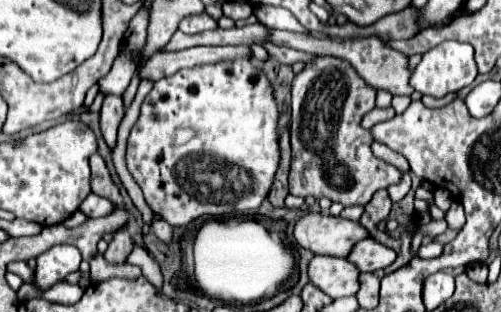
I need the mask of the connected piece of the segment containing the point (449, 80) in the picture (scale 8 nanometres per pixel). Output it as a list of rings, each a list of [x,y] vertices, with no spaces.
[[[452,40],[452,42],[438,44],[436,48],[428,50],[422,56],[420,64],[416,66],[416,70],[410,76],[410,84],[420,94],[428,94],[428,96],[434,96],[434,98],[442,98],[448,92],[458,92],[464,86],[472,84],[474,78],[476,78],[476,74],[478,74],[478,66],[474,62],[474,48],[470,44],[454,42]]]

